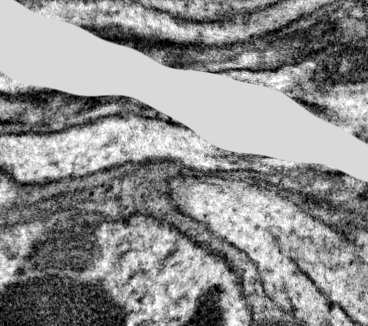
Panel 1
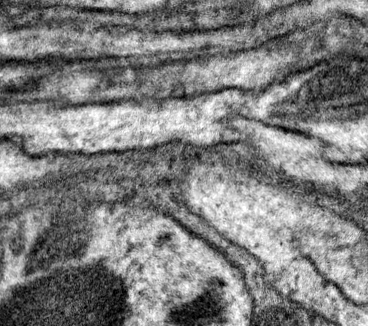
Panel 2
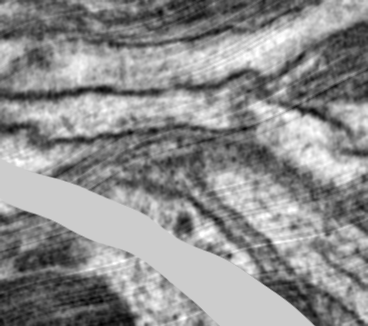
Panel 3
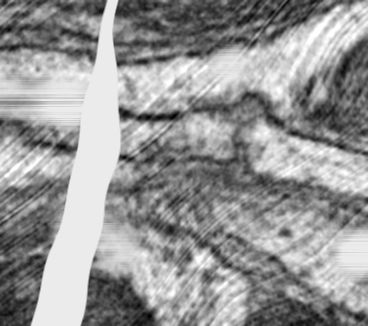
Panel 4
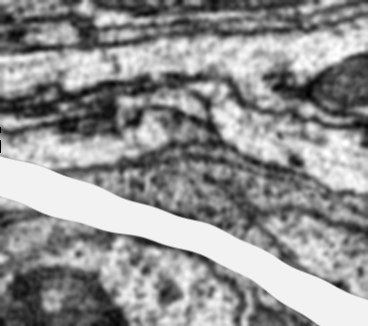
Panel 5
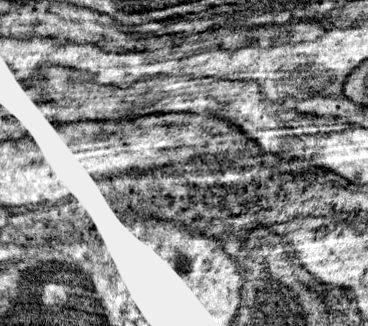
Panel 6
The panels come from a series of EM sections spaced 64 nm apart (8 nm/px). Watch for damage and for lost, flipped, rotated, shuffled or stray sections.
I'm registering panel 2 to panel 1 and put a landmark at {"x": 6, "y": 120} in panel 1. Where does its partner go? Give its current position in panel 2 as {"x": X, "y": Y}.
{"x": 20, "y": 87}

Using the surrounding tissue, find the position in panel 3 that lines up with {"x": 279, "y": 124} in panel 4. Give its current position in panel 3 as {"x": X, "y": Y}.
{"x": 268, "y": 95}

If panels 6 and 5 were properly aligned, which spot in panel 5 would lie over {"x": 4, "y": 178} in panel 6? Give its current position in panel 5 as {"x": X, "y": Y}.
{"x": 37, "y": 151}

